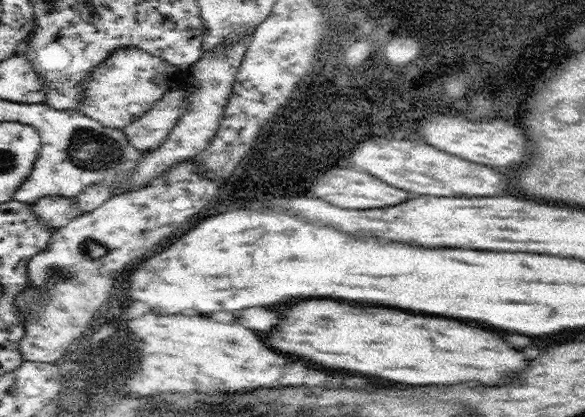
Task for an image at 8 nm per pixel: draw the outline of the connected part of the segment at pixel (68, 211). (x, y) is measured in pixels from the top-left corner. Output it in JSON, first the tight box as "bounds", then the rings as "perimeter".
{"bounds":[30,197,84,231],"perimeter":[[[42,197],[40,201],[34,201],[30,205],[40,223],[54,227],[54,231],[70,225],[76,217],[84,215],[76,207],[76,199],[72,201],[68,197]]]}

